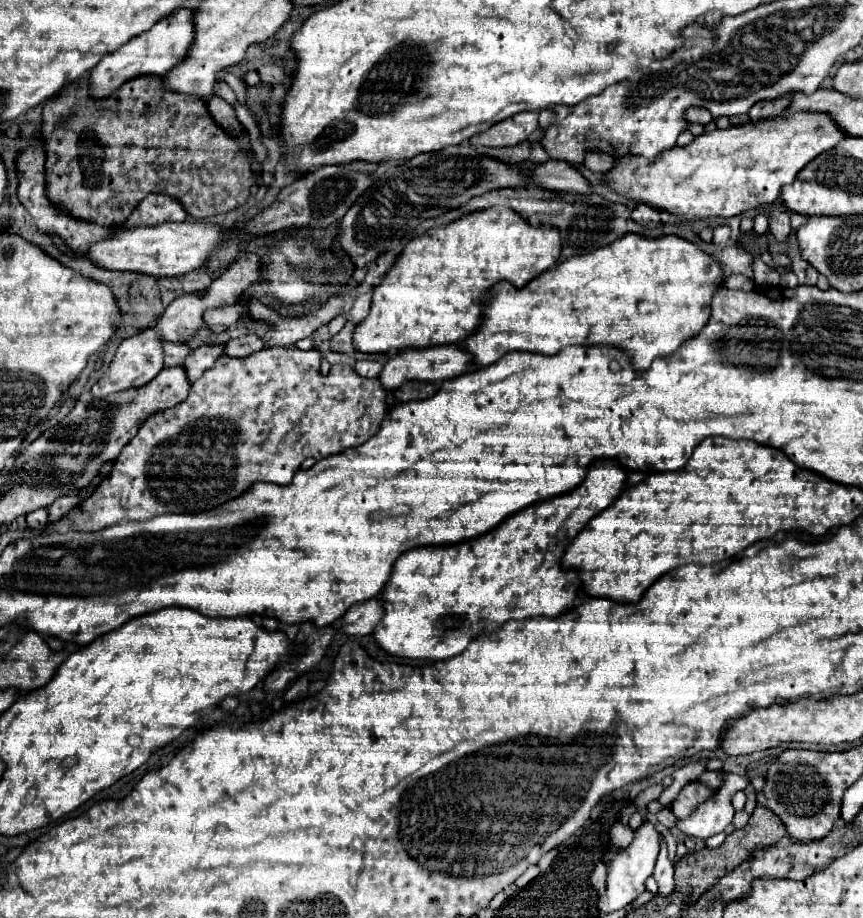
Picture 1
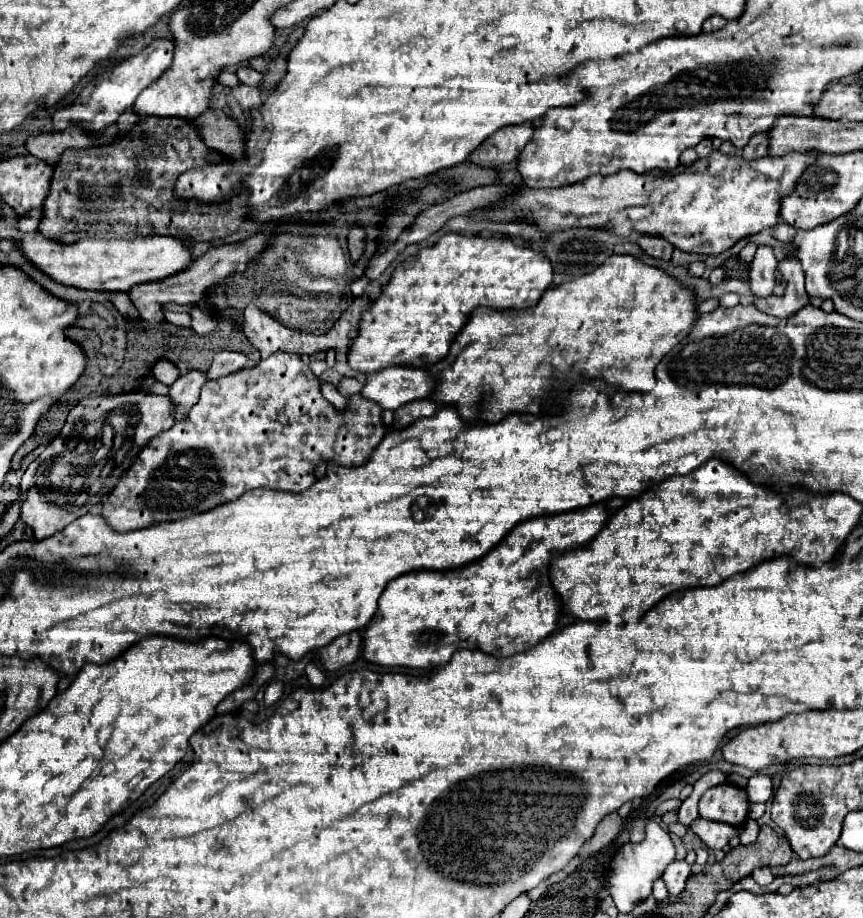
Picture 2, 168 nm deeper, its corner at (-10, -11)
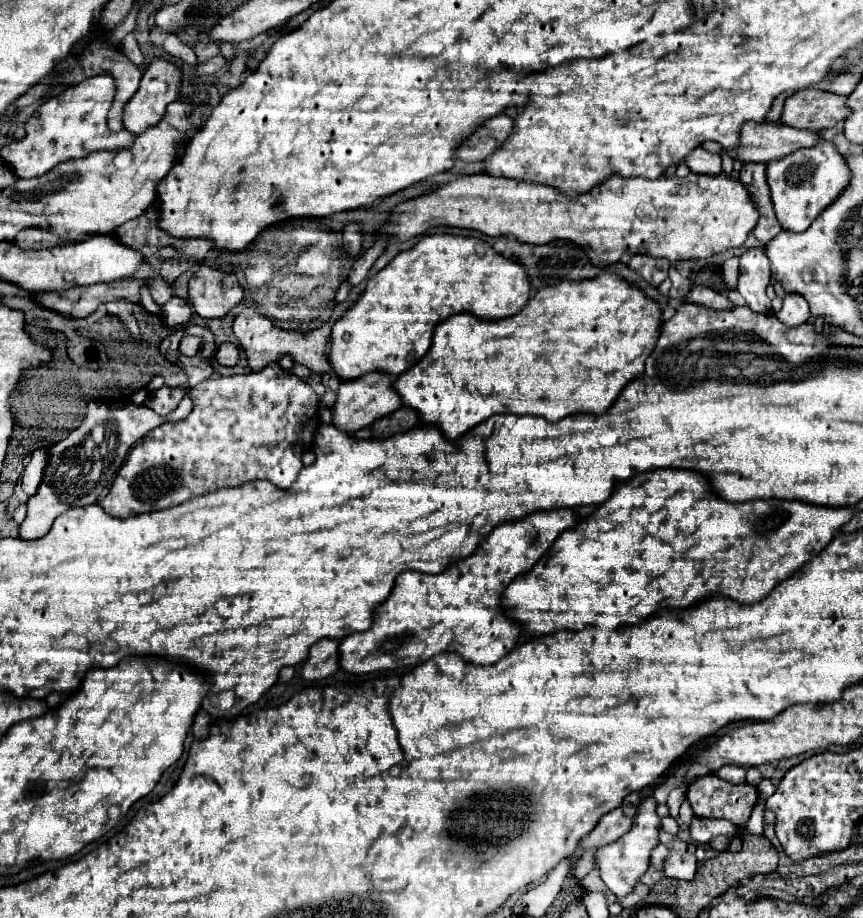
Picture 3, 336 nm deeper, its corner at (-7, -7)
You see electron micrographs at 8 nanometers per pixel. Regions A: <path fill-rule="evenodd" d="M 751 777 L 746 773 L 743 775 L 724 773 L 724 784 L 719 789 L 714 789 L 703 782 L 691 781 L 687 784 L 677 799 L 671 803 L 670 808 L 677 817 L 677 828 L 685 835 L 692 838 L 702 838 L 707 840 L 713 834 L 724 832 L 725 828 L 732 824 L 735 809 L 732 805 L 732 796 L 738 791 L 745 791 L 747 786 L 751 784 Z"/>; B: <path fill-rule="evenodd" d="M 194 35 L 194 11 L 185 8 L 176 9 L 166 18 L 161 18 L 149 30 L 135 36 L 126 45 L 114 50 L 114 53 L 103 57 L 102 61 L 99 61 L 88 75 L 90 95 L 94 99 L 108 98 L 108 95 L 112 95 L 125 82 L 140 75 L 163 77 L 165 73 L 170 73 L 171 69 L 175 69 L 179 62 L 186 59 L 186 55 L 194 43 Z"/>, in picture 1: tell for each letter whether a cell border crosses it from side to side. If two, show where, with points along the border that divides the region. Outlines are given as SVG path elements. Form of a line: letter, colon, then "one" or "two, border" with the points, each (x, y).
A: two, border (716, 790), (709, 799), (703, 801), (687, 817), (678, 819)
B: one

